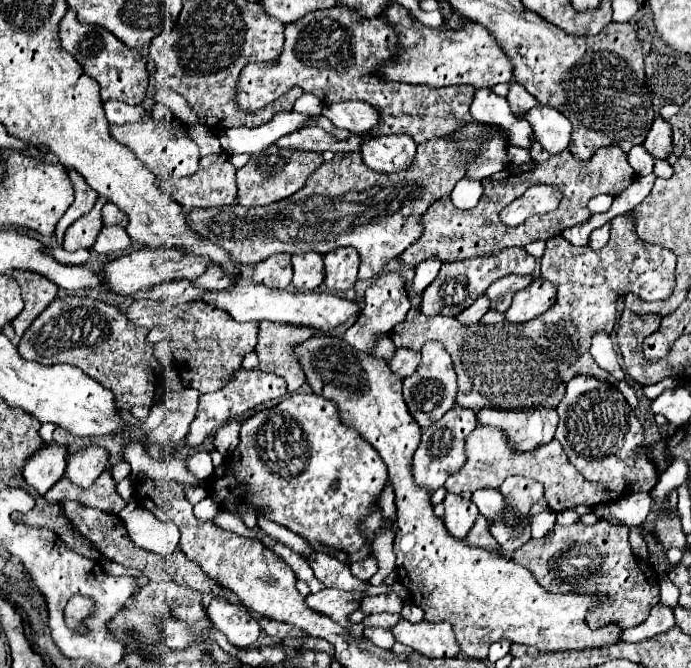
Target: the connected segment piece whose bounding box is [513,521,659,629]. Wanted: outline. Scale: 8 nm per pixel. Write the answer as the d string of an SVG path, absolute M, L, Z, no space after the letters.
M607 521L595 525L575 523L569 527L557 525L555 533L545 539L531 539L517 553L513 561L527 567L537 583L549 593L583 593L583 595L604 595L608 602L595 607L586 617L590 629L615 623L619 629L641 625L653 605L659 603L659 575L655 567L637 557L627 541L629 529L617 527Z

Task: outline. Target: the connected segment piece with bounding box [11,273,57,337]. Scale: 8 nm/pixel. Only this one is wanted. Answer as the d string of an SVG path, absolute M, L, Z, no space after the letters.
M11 273L11 277L15 277L15 281L19 283L25 301L23 313L13 321L13 329L17 337L21 337L33 323L33 319L57 297L57 285L43 277L37 277L37 273Z

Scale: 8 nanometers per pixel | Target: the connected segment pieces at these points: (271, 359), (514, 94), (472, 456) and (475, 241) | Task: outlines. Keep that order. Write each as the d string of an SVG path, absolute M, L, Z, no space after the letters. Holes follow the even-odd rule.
M261 321L259 343L255 347L255 353L261 361L259 369L283 377L287 381L289 393L297 391L306 382L306 378L293 349L313 335L317 335L317 331L309 327Z
M511 83L511 85L509 85L507 101L509 101L511 111L513 111L515 115L523 115L523 113L527 113L531 107L537 105L537 99L535 99L533 95L529 95L527 89L523 89L523 85L519 85L519 83Z
M479 425L469 437L467 437L467 463L453 473L445 481L445 489L449 493L463 493L463 491L475 491L485 487L499 487L501 481L507 475L525 475L545 485L545 499L553 511L565 511L575 505L587 505L595 507L599 503L611 503L617 499L615 491L607 491L605 487L583 479L583 475L571 465L567 459L563 447L559 441L551 441L547 445L541 445L533 451L515 451L507 443L507 435L497 427Z
M605 147L605 149L599 149L591 161L581 163L569 151L563 151L561 155L549 157L549 161L545 163L531 161L531 163L525 163L523 167L511 165L509 169L503 169L501 173L495 173L493 177L487 177L485 181L487 185L485 185L483 197L475 209L461 211L451 203L449 197L441 197L439 201L435 201L425 213L425 233L421 235L417 243L413 243L409 249L405 249L405 253L401 253L399 257L401 265L415 267L425 257L431 257L431 255L437 255L441 257L443 263L449 263L449 261L469 259L477 255L497 253L505 247L525 247L531 241L561 235L565 227L573 227L577 223L581 225L591 217L591 213L587 211L589 197L595 197L601 193L609 193L617 197L635 181L635 171L621 149ZM537 183L555 185L563 193L561 205L553 213L529 217L525 225L521 227L507 227L505 223L501 223L499 219L501 209L509 205L513 197L521 197L531 185L537 185Z

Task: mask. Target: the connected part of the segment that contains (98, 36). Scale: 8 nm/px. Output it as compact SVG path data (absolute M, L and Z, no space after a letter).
M69 9L61 19L59 37L61 37L63 49L67 49L79 61L83 71L99 83L103 103L109 99L117 99L129 105L139 105L145 99L145 89L149 83L145 59L137 51L117 41L117 37L113 37L113 33L109 33L105 27L79 23L75 11Z

